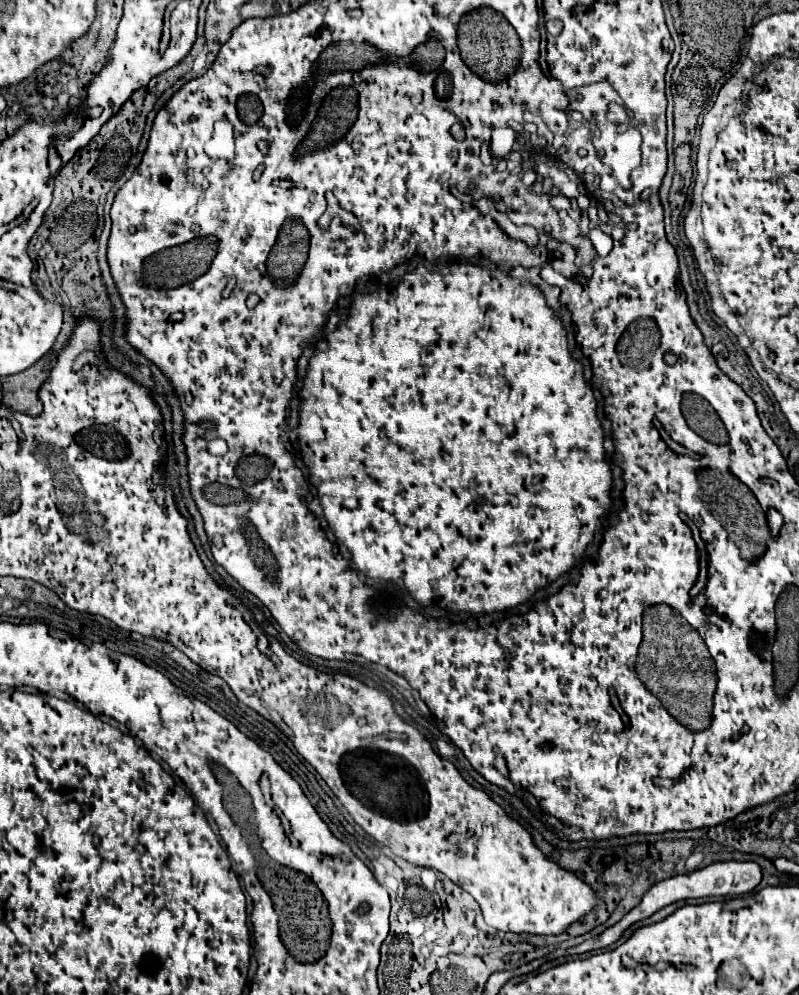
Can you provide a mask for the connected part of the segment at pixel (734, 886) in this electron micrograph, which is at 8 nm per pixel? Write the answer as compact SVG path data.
M729 860L729 862L713 862L705 868L699 868L699 870L693 870L689 874L677 874L677 876L671 876L667 880L661 880L657 884L653 884L649 888L649 892L643 896L641 904L635 906L629 914L623 916L623 920L619 920L615 926L607 928L603 934L599 934L597 938L591 938L575 948L569 948L565 950L565 954L573 956L573 954L585 954L585 952L593 952L593 950L599 950L599 948L607 948L611 946L613 942L617 942L623 932L635 924L635 922L641 922L645 918L649 918L651 914L655 914L657 910L677 902L677 900L689 900L689 898L707 898L707 896L737 896L737 894L745 894L745 892L751 892L757 884L761 882L761 868L757 862L753 860L745 860L745 862L739 862L739 860Z

